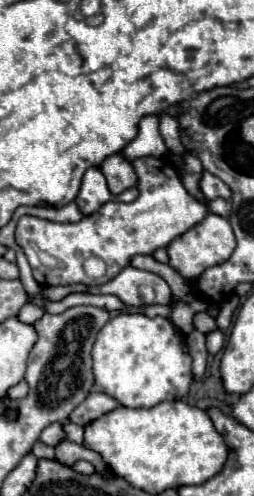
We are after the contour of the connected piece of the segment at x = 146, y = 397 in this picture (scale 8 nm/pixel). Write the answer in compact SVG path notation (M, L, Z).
M118 314L114 316L96 336L94 348L92 348L92 360L94 360L94 378L96 384L116 398L122 406L128 408L152 408L166 400L180 400L188 394L188 388L194 380L192 374L192 356L188 350L188 344L182 340L180 334L176 334L176 328L166 318L150 318L146 314Z

